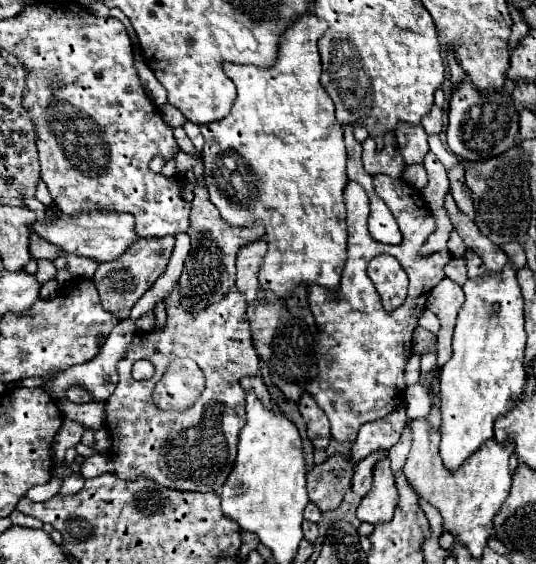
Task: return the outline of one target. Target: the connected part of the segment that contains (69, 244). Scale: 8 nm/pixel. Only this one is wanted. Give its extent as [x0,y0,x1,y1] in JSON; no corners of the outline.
[33,211,141,263]

